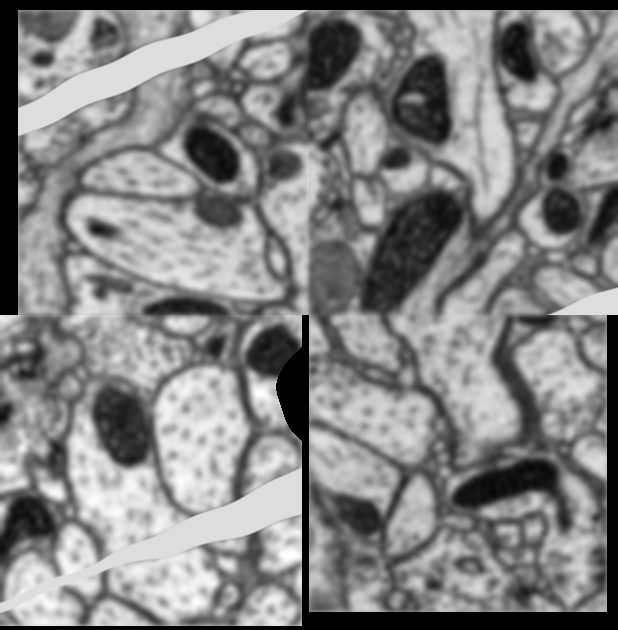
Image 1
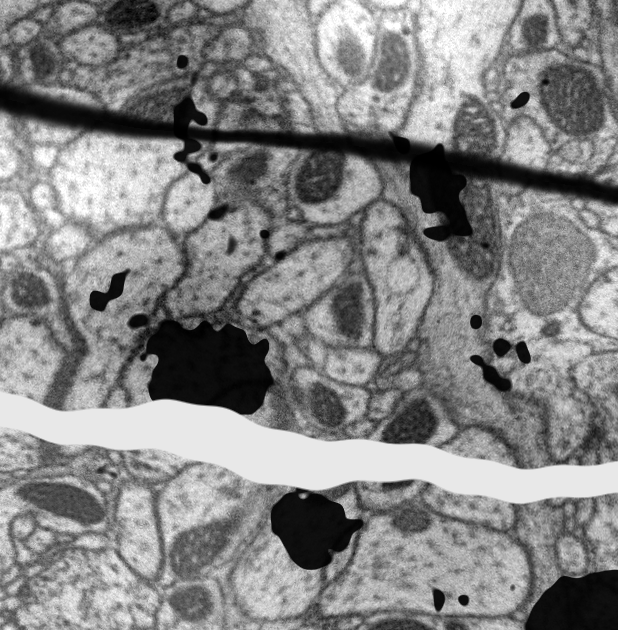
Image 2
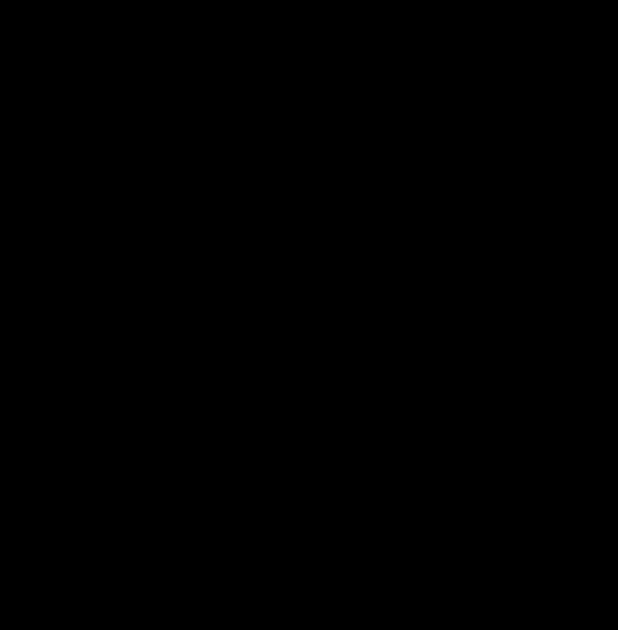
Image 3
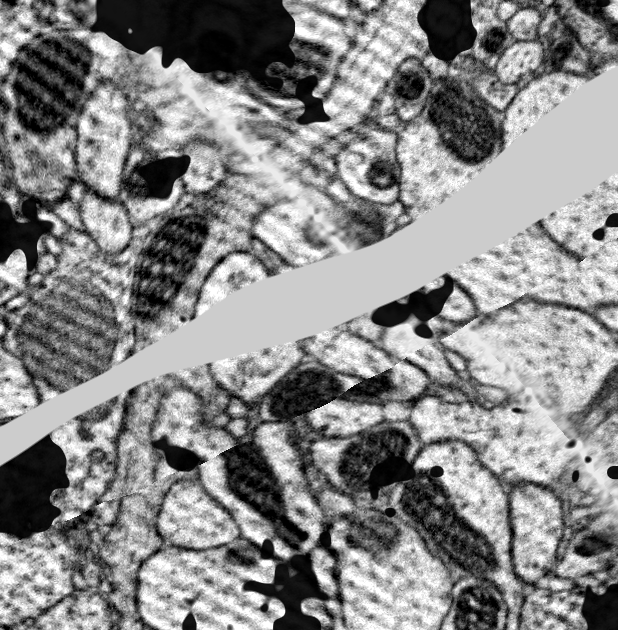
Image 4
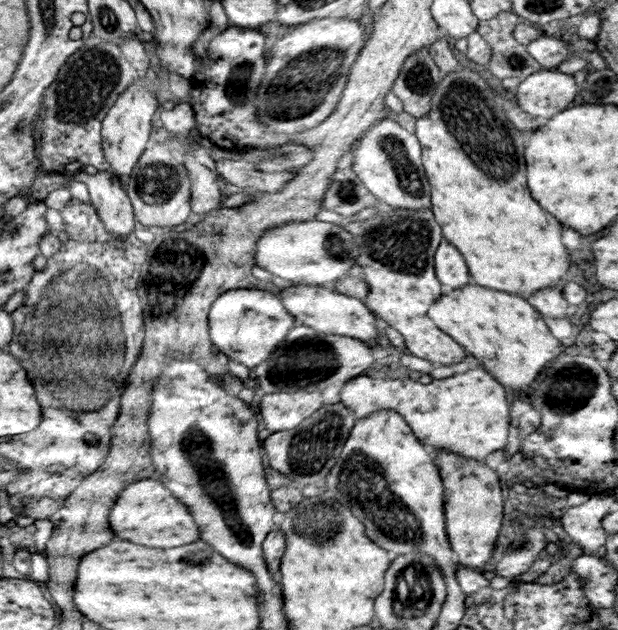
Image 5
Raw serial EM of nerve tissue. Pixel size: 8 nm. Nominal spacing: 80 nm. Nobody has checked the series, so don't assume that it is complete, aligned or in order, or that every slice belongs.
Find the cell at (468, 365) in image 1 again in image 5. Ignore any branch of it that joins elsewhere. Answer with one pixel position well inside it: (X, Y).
(508, 336)

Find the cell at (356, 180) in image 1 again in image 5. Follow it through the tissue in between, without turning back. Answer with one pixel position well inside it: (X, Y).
(116, 209)

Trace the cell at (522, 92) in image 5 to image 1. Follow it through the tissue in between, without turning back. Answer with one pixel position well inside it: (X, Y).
(185, 319)

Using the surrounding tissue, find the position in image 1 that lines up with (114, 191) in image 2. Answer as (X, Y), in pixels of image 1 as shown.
(155, 573)

